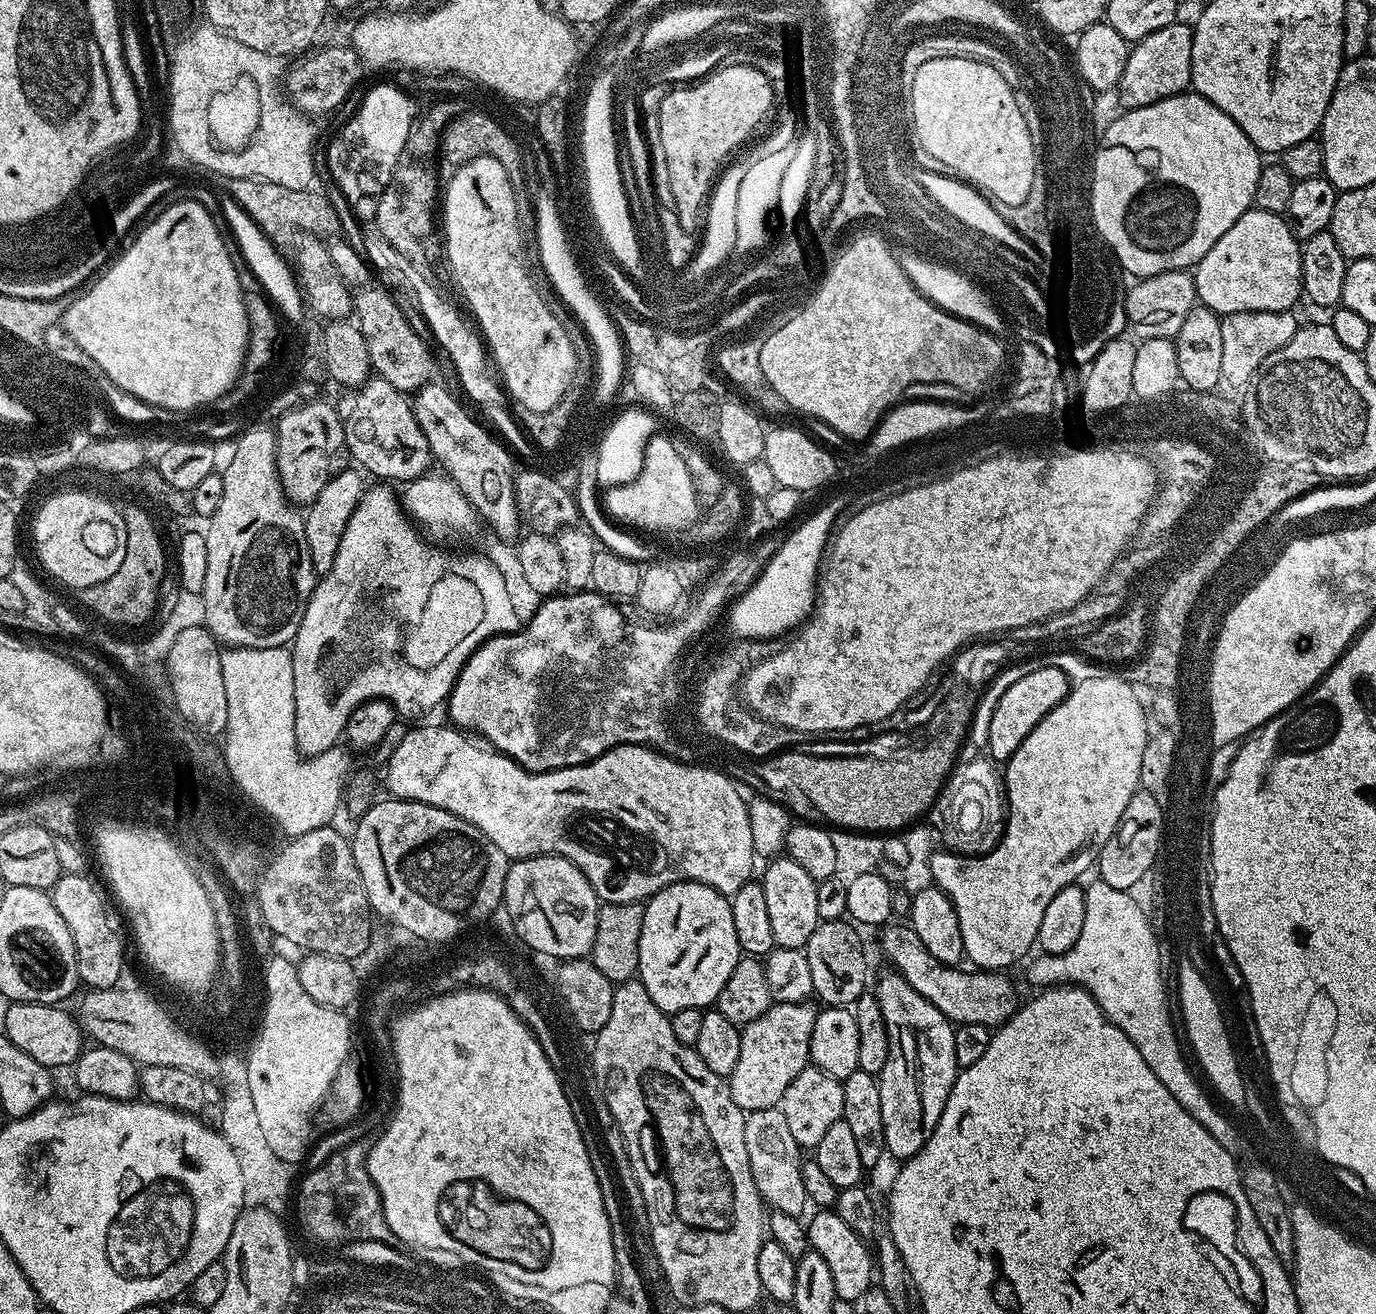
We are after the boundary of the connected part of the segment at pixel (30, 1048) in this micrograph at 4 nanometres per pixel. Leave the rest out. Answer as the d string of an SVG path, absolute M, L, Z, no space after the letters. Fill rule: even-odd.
M12 1002L7 1007L8 1009L4 1012L2 1032L10 1038L10 1042L14 1042L14 1046L18 1046L18 1050L30 1054L34 1062L38 1062L43 1068L49 1070L64 1067L67 1069L76 1063L85 1047L86 1036L73 1013L71 1016L70 1013L63 1012L63 1007L54 1004Z

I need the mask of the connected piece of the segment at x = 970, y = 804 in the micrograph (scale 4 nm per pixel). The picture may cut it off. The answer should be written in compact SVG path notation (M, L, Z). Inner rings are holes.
M972 758L957 763L945 781L938 809L943 844L949 851L961 855L984 855L995 848L1003 835L1004 796L999 777L992 770L993 763L987 758Z

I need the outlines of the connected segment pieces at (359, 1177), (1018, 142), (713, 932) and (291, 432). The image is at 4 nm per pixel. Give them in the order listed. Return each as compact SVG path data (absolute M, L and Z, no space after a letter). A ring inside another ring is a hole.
M363 1138L358 1141L352 1141L349 1145L342 1146L337 1152L330 1154L330 1158L317 1169L305 1171L305 1176L298 1180L298 1187L294 1192L294 1208L300 1215L302 1223L308 1227L308 1232L316 1240L325 1240L331 1246L341 1246L352 1242L370 1242L385 1243L392 1248L400 1248L401 1243L390 1230L390 1222L386 1222L386 1214L382 1206L380 1191L376 1188L376 1183L368 1173L368 1156L372 1153L373 1141Z
M964 54L934 57L919 66L910 87L913 98L912 127L916 130L916 141L922 146L924 155L932 157L941 169L971 184L997 205L1008 208L1026 202L1035 174L1034 144L1014 94L998 70L983 60Z
M683 880L668 884L644 904L642 938L638 946L640 970L638 979L646 986L650 998L666 1013L691 1008L711 1009L716 1003L726 978L734 974L734 966L742 959L738 934L734 934L734 914L729 897L705 884Z
M317 398L283 415L276 422L276 468L284 493L298 506L316 500L330 478L345 471L350 464L345 431L339 409Z

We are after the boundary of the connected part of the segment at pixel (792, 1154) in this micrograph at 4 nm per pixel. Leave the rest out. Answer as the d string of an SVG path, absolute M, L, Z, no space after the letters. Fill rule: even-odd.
M780 1108L752 1111L745 1115L746 1152L750 1158L751 1176L765 1205L777 1212L800 1218L806 1206L808 1195L802 1181L802 1150L794 1142L794 1136L787 1129L787 1119Z

